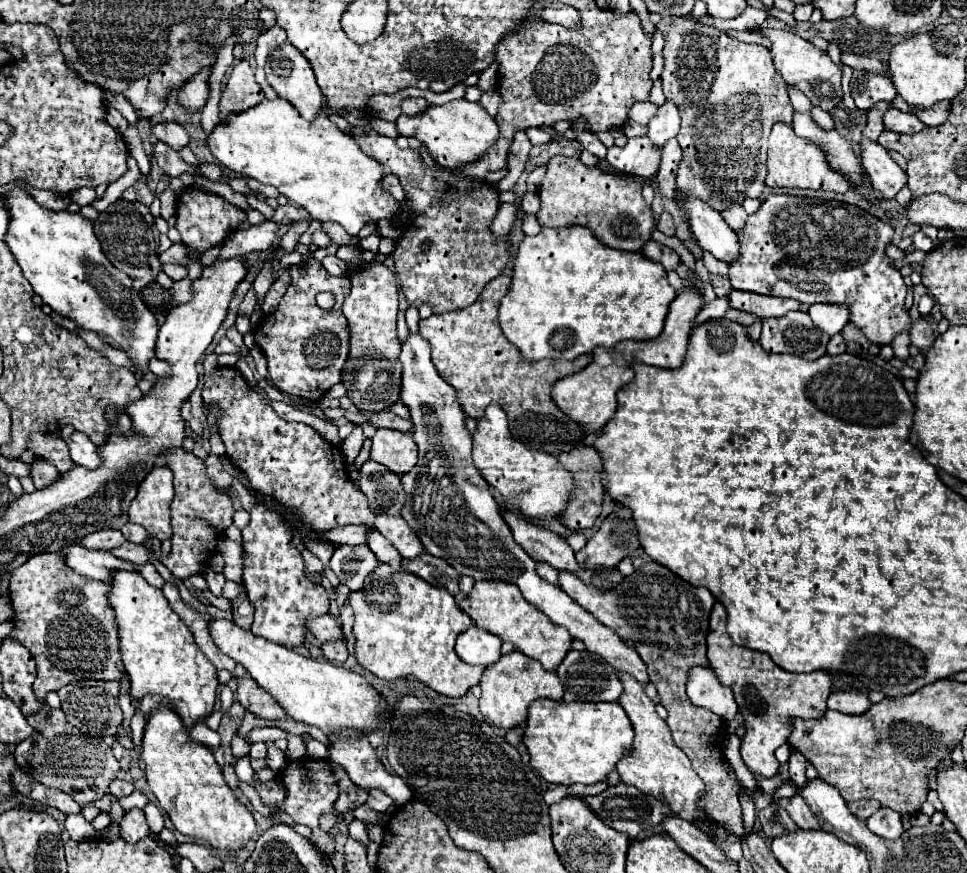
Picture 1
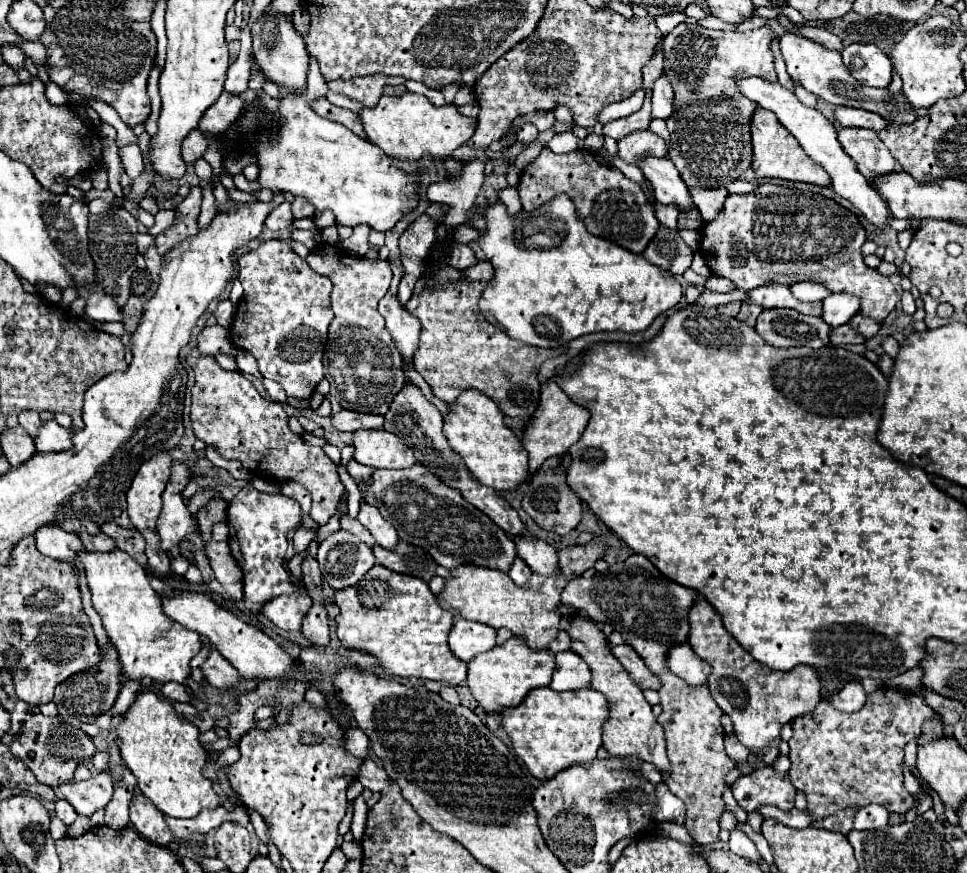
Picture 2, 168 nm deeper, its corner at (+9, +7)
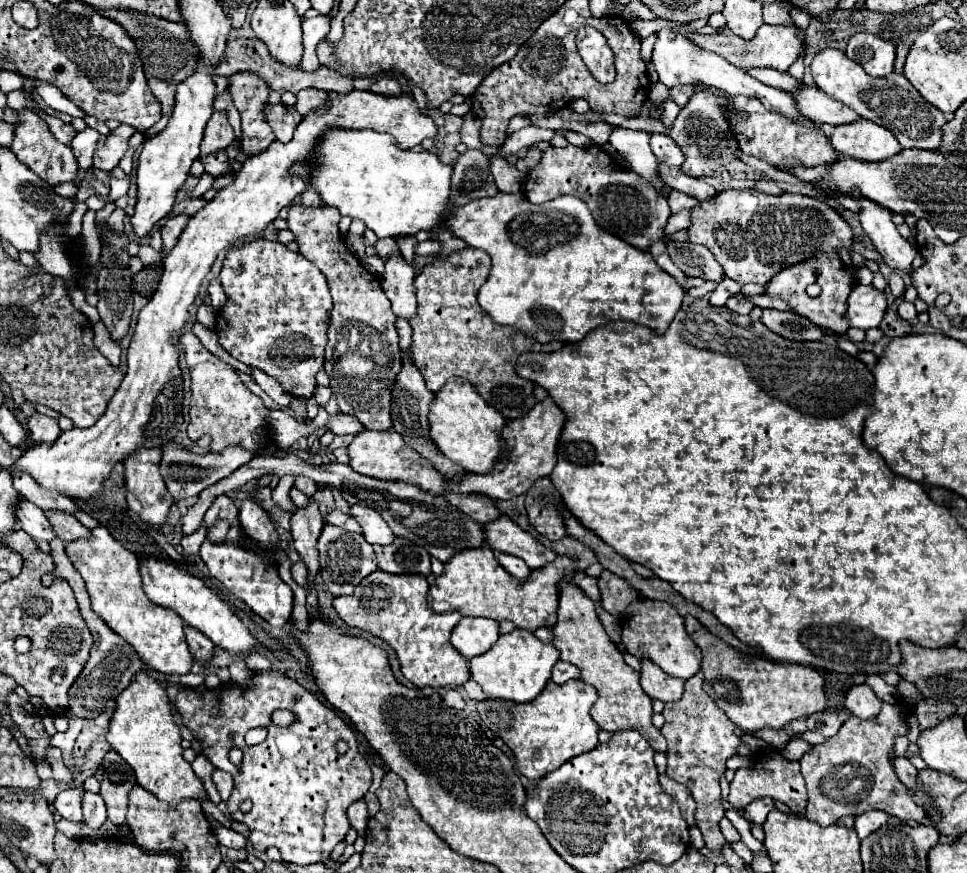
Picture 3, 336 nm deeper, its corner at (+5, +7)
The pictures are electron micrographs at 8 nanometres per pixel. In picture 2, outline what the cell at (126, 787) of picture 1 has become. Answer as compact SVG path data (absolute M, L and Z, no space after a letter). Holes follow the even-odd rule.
M102 771L88 781L64 783L58 787L58 791L76 809L76 813L90 817L94 811L108 805L113 795L114 783L110 773Z

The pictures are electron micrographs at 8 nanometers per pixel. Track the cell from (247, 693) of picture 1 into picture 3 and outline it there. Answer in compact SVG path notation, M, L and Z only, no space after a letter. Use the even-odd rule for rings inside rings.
M186 625L186 643L190 645L190 653L194 659L200 659L204 665L208 665L208 661L212 659L212 651L214 651L214 643L204 635L198 633L198 629Z

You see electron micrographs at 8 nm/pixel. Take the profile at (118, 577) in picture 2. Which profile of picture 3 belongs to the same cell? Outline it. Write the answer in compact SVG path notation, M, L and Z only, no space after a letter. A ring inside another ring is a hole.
M106 527L90 529L88 539L68 543L66 555L86 583L92 611L138 651L146 667L166 675L184 675L192 669L194 657L186 645L184 621L172 609L162 609L146 597L136 555L118 543Z

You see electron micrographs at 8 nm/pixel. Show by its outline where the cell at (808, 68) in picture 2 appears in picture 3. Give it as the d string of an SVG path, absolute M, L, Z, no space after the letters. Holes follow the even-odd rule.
M824 49L820 51L812 65L810 73L814 83L834 99L842 101L850 109L854 109L860 117L870 119L888 131L900 141L902 147L916 147L916 149L930 149L936 151L942 143L942 127L946 125L946 117L940 109L930 105L902 73L890 73L890 77L870 77L862 65L850 61L838 49Z

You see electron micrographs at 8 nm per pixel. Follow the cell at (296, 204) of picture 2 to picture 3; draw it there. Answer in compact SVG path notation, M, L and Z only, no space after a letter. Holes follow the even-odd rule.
M308 187L308 189L302 193L302 205L304 205L304 207L322 207L324 201L322 201L322 197L318 197L318 193L314 193L314 189Z

